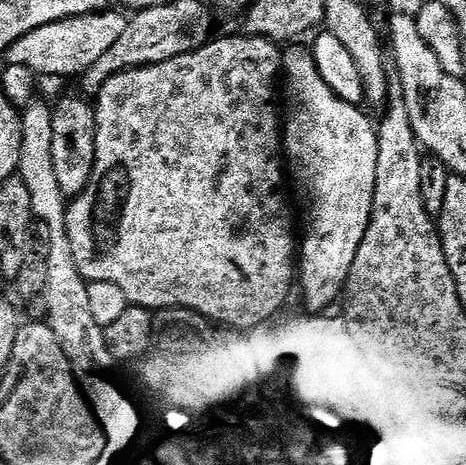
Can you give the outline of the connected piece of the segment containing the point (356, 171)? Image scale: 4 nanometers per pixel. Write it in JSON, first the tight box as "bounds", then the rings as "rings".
{"bounds":[282,44,378,312],"rings":[[[292,44],[287,47],[289,50],[285,49],[282,54],[282,70],[283,73],[286,75],[286,82],[288,78],[288,102],[292,105],[292,111],[289,114],[286,114],[286,117],[283,119],[282,122],[282,154],[283,157],[286,159],[286,166],[287,169],[290,171],[290,178],[297,182],[300,185],[300,190],[304,193],[304,198],[308,201],[308,235],[303,235],[302,241],[299,243],[298,246],[298,290],[300,286],[300,290],[304,293],[304,302],[306,305],[309,306],[309,311],[312,312],[324,312],[327,311],[329,308],[328,305],[331,304],[332,301],[339,299],[341,295],[344,293],[344,285],[346,284],[346,280],[350,276],[350,264],[354,264],[354,256],[358,256],[358,244],[362,244],[362,236],[366,236],[366,228],[370,224],[370,216],[372,215],[372,201],[374,200],[374,184],[376,183],[376,173],[378,172],[378,140],[376,139],[376,126],[374,125],[373,119],[372,122],[370,119],[367,118],[366,115],[360,111],[361,107],[359,105],[347,102],[346,100],[342,100],[337,94],[332,91],[330,88],[330,84],[326,84],[326,80],[322,80],[322,76],[318,72],[318,68],[316,67],[316,61],[314,60],[314,56],[312,55],[311,49],[307,45],[305,46],[298,46],[300,44]]]}

